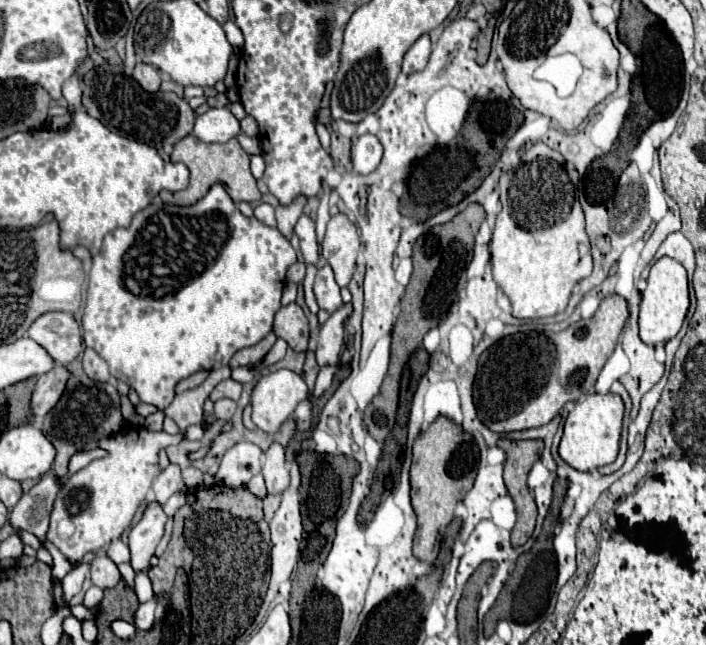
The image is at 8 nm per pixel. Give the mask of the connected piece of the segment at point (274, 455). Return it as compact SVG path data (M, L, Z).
M272 443L264 453L262 475L266 479L266 489L270 495L280 495L288 489L290 475L284 461L284 447L280 443Z

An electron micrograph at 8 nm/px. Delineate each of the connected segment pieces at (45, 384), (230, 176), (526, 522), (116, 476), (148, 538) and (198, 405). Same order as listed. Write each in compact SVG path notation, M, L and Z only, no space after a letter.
M54 367L52 371L38 377L38 385L32 393L32 411L36 419L42 419L60 399L66 389L66 381L70 379L70 371L66 367Z
M186 135L184 139L180 139L180 143L174 145L172 161L180 161L180 163L184 163L190 169L190 185L184 191L178 191L178 193L161 191L160 198L164 203L180 205L180 207L194 205L216 183L224 185L224 189L228 191L228 195L232 197L234 203L242 203L242 201L254 203L254 201L262 199L262 195L260 195L260 191L256 187L256 179L250 173L250 157L240 147L238 139L230 139L230 141L220 145L220 143L204 143L204 141L196 139L194 135Z
M500 439L498 447L506 451L506 463L504 463L504 483L508 487L510 497L516 503L518 521L512 529L512 545L524 545L528 537L534 531L536 523L536 503L534 497L526 485L528 471L532 469L534 461L540 459L544 441L530 439L530 441L510 441Z
M130 427L110 439L102 439L100 447L110 449L110 453L70 475L60 487L46 535L48 541L76 565L86 553L98 551L110 541L120 539L122 531L130 527L152 481L160 473L158 451L176 441L182 441L182 435L168 435L166 431L154 433L144 427Z
M152 501L142 517L140 523L134 525L134 529L130 531L130 565L136 573L144 573L150 567L150 557L156 551L156 545L160 543L162 535L164 535L164 523L166 523L166 515L162 511L162 507Z
M224 365L220 369L214 369L202 385L186 391L182 395L176 395L176 399L164 409L164 415L174 419L180 431L184 431L188 425L198 425L202 421L202 405L208 399L210 391L220 381L224 381L228 377L230 377L230 367L228 365Z

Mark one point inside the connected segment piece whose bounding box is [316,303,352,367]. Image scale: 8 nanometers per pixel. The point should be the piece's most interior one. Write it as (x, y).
(330, 339)

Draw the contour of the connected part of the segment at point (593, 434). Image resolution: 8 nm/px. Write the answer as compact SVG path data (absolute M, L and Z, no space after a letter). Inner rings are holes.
M586 393L568 413L564 423L564 435L558 447L560 457L578 471L594 471L602 465L614 463L618 457L618 443L622 433L622 417L624 417L624 403L620 395L614 393Z

